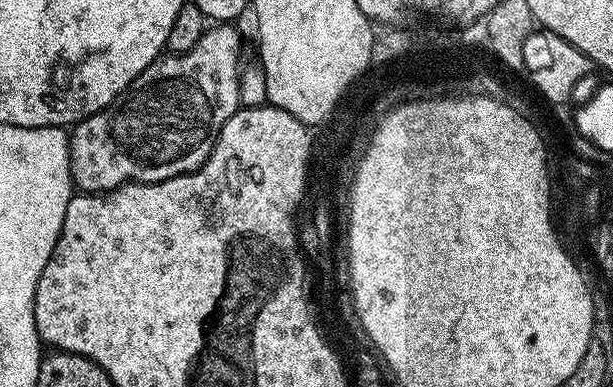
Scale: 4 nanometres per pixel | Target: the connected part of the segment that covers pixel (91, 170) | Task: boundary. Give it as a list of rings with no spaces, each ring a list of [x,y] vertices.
[[[208,26],[201,39],[187,52],[183,54],[164,53],[160,55],[158,59],[153,61],[153,65],[149,65],[149,69],[145,69],[145,73],[141,73],[141,77],[134,79],[104,111],[98,111],[96,115],[91,115],[88,119],[83,119],[70,128],[69,161],[71,162],[71,181],[80,192],[114,191],[115,188],[123,187],[124,184],[130,182],[156,183],[157,181],[165,181],[169,177],[188,175],[189,172],[196,171],[211,156],[215,139],[221,133],[225,121],[229,121],[229,117],[233,117],[233,113],[240,108],[238,97],[239,72],[241,68],[241,60],[239,61],[239,35],[231,27],[234,26]]]

